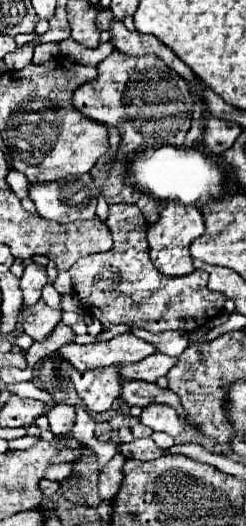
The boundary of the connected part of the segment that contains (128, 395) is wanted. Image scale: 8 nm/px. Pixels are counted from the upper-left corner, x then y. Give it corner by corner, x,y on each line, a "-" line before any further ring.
134,380
134,382
124,382
124,386
122,386
122,396
120,396
120,398
122,398
128,406
140,406
140,408
144,408
144,406
148,406
148,404
152,404
152,402
160,402
160,404
174,406
174,410
178,412
178,416
198,432
198,428
194,426
194,422
190,422
190,418
186,416
180,400
178,400
178,396
176,396
170,388
160,388
160,386
156,386
156,384
136,382
136,380

